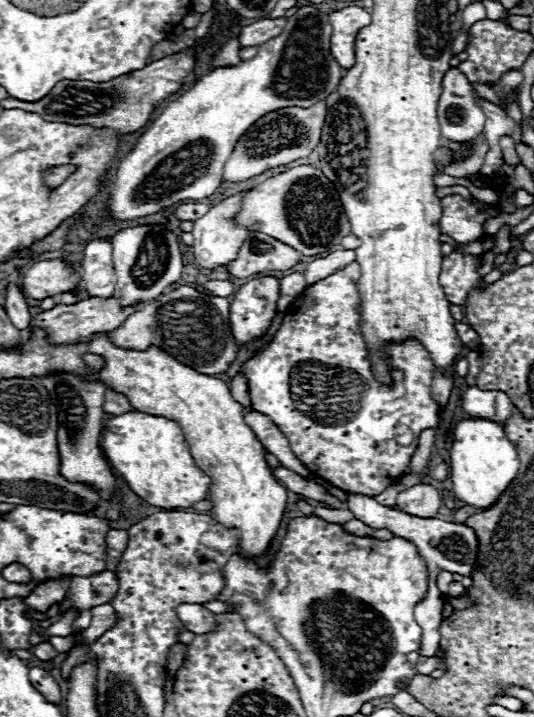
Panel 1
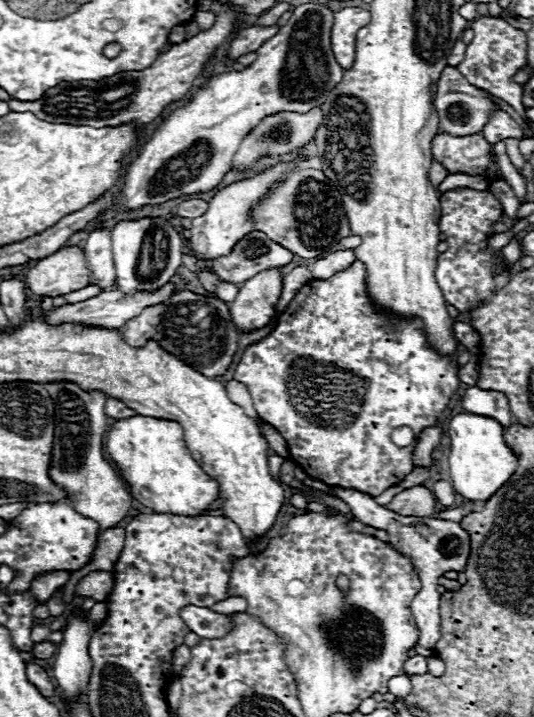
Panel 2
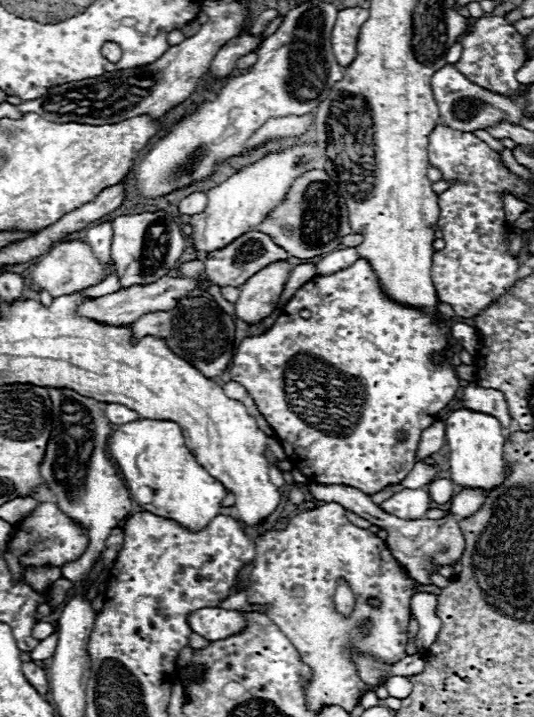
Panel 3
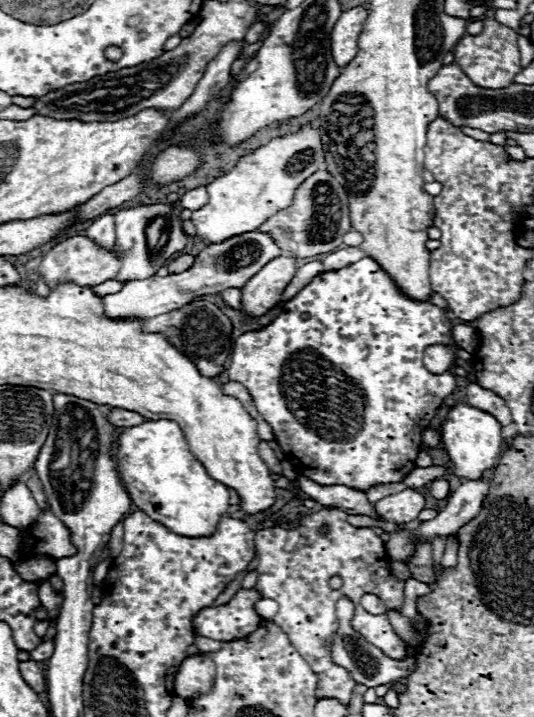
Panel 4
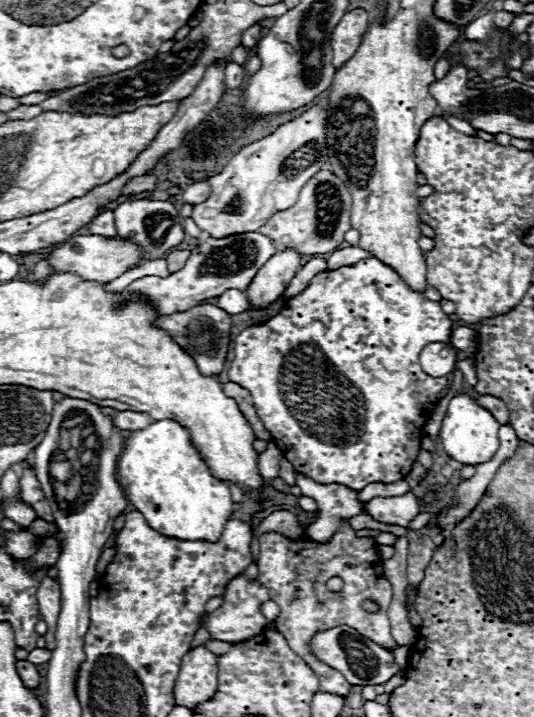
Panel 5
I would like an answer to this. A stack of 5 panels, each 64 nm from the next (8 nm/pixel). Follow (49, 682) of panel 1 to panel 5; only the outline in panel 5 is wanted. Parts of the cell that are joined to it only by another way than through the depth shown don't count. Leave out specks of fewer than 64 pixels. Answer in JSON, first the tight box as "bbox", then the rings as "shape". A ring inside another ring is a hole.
{"bbox":[16,660,40,688],"shape":[[[18,660],[18,662],[16,662],[16,670],[18,670],[22,682],[24,682],[28,688],[38,688],[38,684],[40,684],[40,674],[38,674],[38,670],[36,670],[36,666],[34,666],[32,662],[28,662],[28,660]]]}

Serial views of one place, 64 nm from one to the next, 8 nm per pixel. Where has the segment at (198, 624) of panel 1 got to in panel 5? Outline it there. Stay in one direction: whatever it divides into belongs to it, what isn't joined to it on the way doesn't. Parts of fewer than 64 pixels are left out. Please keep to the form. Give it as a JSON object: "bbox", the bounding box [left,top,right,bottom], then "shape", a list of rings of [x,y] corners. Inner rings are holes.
{"bbox":[202,574,268,644],"shape":[[[240,574],[228,584],[224,604],[220,608],[216,608],[214,612],[204,614],[202,622],[204,622],[210,638],[230,642],[230,644],[242,642],[246,638],[252,638],[254,634],[260,634],[266,628],[268,620],[260,612],[260,604],[266,602],[266,600],[268,600],[266,598],[266,588],[262,584],[258,584],[258,582],[246,582],[244,574]]]}

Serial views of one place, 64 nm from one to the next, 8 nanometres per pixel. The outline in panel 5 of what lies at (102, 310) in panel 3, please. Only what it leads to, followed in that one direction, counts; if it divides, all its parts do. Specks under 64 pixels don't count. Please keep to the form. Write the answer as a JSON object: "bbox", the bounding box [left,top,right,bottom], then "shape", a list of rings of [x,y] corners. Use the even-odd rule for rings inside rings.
{"bbox":[116,232,276,314],"shape":[[[246,232],[246,234],[234,234],[226,238],[208,238],[198,250],[192,252],[186,266],[166,278],[160,276],[144,276],[140,280],[134,280],[130,286],[126,286],[124,292],[116,294],[116,302],[120,304],[124,296],[144,296],[156,306],[158,314],[174,314],[184,312],[196,304],[200,304],[206,298],[214,298],[224,294],[230,288],[246,290],[250,280],[256,276],[256,272],[276,254],[274,244],[270,238],[258,232]]]}

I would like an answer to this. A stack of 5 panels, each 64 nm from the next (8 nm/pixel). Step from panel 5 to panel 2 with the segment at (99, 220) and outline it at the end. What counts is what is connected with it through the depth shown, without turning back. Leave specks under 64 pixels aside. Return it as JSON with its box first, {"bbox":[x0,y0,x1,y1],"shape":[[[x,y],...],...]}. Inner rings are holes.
{"bbox":[84,230,116,292],"shape":[[[96,230],[88,234],[84,254],[88,266],[92,270],[92,284],[98,286],[102,292],[110,290],[116,280],[114,262],[112,262],[112,244],[110,244],[110,230]]]}

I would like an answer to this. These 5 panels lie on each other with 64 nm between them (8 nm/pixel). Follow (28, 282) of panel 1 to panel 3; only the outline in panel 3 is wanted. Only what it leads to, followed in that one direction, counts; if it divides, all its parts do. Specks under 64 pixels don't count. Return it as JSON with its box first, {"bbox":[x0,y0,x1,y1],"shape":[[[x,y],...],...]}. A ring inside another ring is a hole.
{"bbox":[30,240,106,296],"shape":[[[68,240],[58,246],[54,246],[48,254],[40,258],[40,262],[32,268],[30,280],[38,290],[46,290],[50,296],[62,296],[62,294],[72,294],[78,290],[84,290],[88,286],[98,284],[106,276],[106,270],[98,260],[94,258],[90,246],[80,240]]]}

